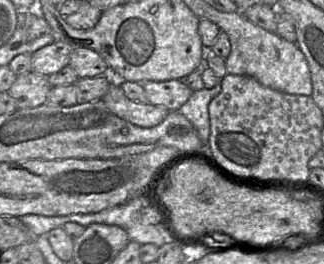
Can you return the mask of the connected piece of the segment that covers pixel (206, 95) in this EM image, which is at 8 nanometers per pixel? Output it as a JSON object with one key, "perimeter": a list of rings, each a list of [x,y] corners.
{"perimeter":[[[218,83],[211,89],[203,88],[195,91],[188,101],[178,110],[191,122],[199,138],[205,144],[206,149],[210,135],[208,106],[210,101],[216,97],[221,90],[221,83]]]}

